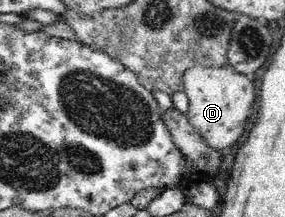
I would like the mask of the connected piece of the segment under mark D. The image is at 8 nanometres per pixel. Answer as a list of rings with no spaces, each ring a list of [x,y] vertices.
[[[229,63],[218,68],[193,66],[185,71],[182,82],[188,97],[186,116],[189,123],[212,150],[227,151],[245,133],[245,125],[255,103],[253,83],[246,75],[237,73]]]

